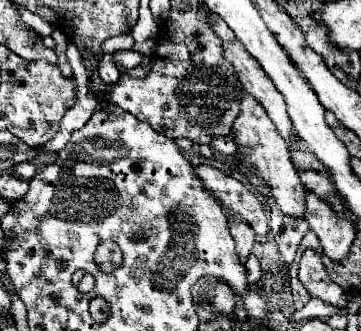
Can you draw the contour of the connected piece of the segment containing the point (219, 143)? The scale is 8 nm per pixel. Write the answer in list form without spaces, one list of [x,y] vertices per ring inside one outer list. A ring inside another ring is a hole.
[[[230,132],[228,136],[222,136],[222,138],[212,138],[212,140],[210,140],[210,146],[212,146],[214,150],[218,150],[220,154],[224,154],[224,156],[234,154],[234,152],[238,150],[238,146],[236,146],[236,142],[234,142],[234,134],[232,134],[232,132]]]

